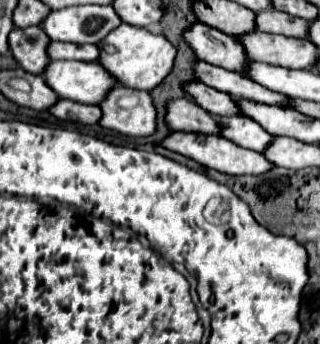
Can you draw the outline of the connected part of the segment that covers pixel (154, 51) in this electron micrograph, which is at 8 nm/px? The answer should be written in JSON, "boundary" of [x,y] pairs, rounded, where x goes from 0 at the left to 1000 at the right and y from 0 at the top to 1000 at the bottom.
{"boundary":[[[384,70],[359,81],[322,122],[316,122],[316,169],[328,203],[341,203],[372,244],[428,256],[428,262],[478,262],[497,250],[547,186],[547,134],[503,99],[472,99],[453,81],[428,81],[409,70]]]}

